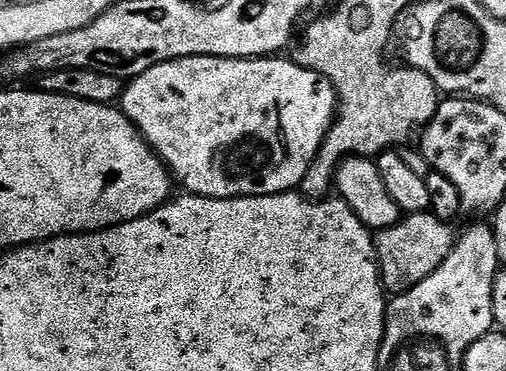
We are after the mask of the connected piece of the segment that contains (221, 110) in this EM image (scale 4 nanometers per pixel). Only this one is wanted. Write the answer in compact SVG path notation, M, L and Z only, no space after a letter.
M267 56L265 58L177 58L164 64L156 64L148 68L140 76L125 83L120 109L142 135L146 143L157 152L158 157L166 164L173 181L183 186L186 194L196 194L199 198L251 198L252 196L268 196L269 194L284 194L299 189L304 180L304 172L318 155L326 134L330 131L336 111L338 96L334 93L334 86L323 74L317 74L294 61L282 59L282 56Z

